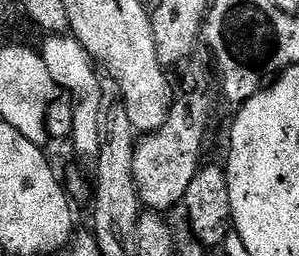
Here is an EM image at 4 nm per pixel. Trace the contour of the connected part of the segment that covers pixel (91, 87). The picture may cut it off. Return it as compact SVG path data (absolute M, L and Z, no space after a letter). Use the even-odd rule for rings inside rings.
M49 34L44 37L45 45L39 48L43 62L47 62L47 74L51 74L54 85L61 88L66 97L73 101L73 134L71 145L81 156L96 158L99 154L99 98L101 81L95 69L95 61L83 50L72 34Z

